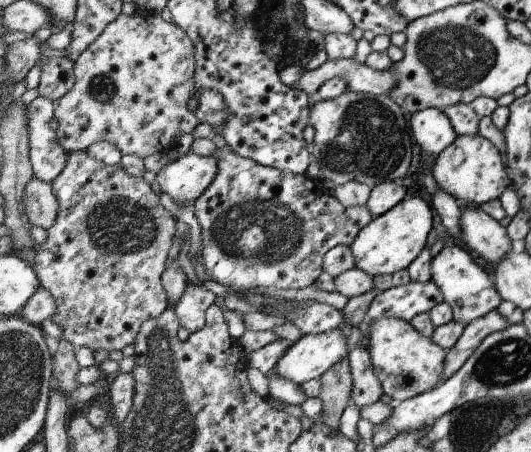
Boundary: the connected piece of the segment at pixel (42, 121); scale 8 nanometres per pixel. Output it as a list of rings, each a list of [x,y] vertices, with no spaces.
[[[39,96],[28,106],[30,162],[34,178],[53,183],[67,167],[69,154],[60,144],[54,127],[56,103]]]

